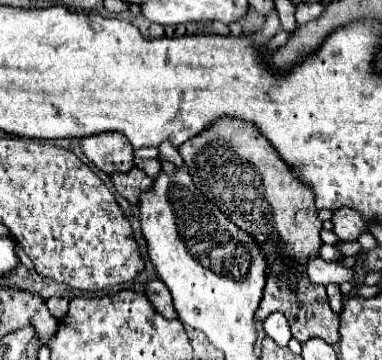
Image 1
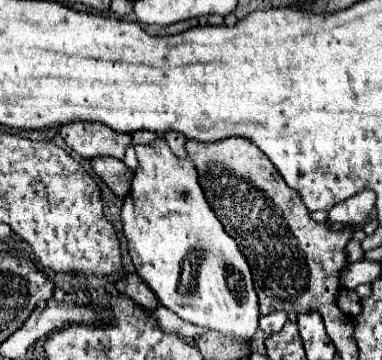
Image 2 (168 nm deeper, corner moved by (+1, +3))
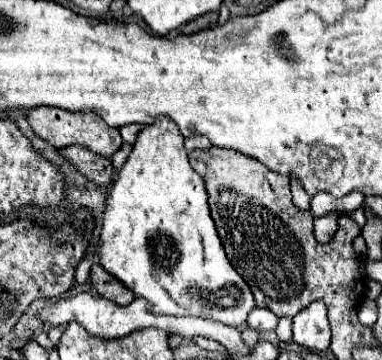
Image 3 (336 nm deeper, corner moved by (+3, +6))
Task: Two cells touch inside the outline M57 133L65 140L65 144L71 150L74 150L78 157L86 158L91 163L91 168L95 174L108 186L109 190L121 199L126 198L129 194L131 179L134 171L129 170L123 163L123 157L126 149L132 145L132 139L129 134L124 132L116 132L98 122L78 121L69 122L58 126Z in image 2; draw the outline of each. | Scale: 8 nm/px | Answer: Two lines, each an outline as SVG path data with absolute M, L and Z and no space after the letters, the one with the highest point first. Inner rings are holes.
M69 122L56 129L78 157L89 161L95 157L112 157L123 161L126 149L132 145L129 134L116 132L98 122Z
M95 157L91 161L95 174L121 199L129 194L134 171L129 170L122 160L112 157Z

